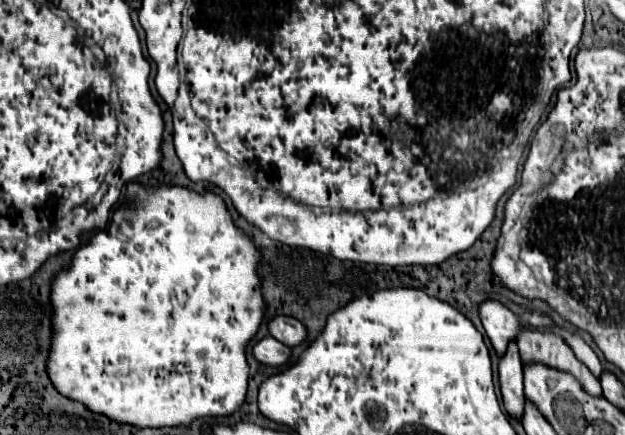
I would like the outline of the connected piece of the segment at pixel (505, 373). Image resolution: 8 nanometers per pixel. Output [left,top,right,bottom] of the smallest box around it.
[499,340,523,416]

